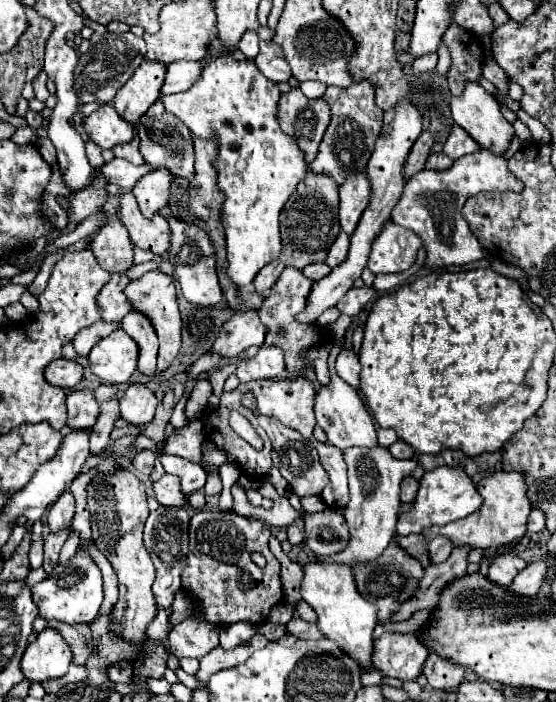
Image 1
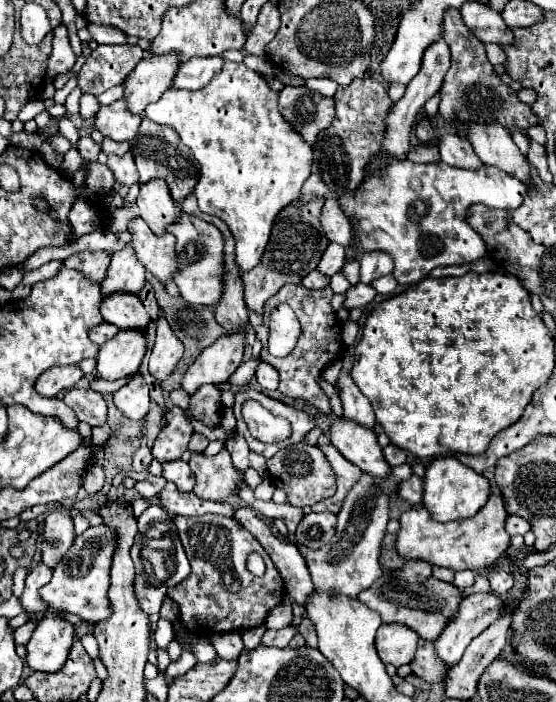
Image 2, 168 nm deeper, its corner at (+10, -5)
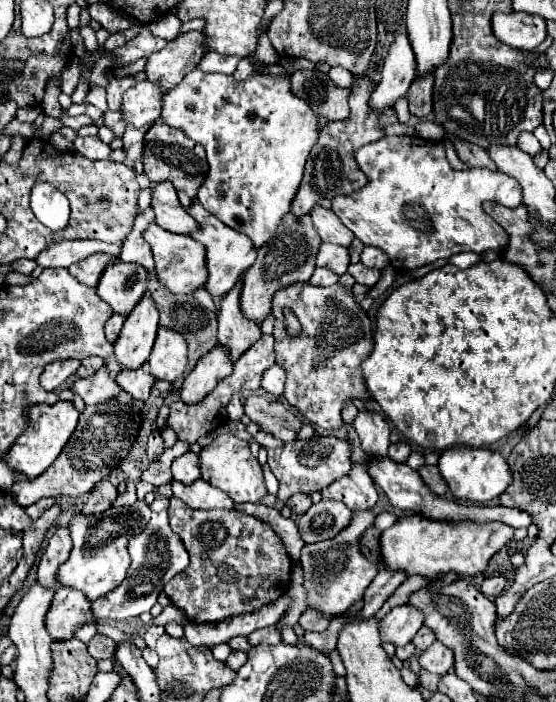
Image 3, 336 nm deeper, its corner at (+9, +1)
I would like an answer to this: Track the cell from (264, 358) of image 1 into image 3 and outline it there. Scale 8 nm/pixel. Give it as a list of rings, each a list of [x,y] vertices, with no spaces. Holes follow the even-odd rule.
[[[272,365],[262,375],[262,389],[274,397],[282,397],[284,395],[284,381],[286,381],[284,369],[280,365]]]

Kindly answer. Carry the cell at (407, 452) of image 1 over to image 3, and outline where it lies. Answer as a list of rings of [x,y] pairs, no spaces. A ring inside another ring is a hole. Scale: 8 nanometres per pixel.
[[[402,441],[390,443],[390,447],[388,447],[388,457],[390,457],[390,459],[394,459],[394,461],[398,461],[398,463],[404,463],[404,461],[408,459],[408,455],[410,455],[408,443],[402,443]]]

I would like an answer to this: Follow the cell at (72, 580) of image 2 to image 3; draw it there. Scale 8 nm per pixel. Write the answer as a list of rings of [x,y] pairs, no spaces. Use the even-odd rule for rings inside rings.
[[[136,501],[130,507],[110,507],[100,515],[84,515],[84,513],[74,515],[68,525],[68,529],[72,531],[74,547],[70,559],[58,569],[56,581],[62,587],[82,591],[88,597],[88,601],[96,601],[106,593],[110,593],[126,577],[130,565],[130,555],[126,549],[128,541],[134,535],[142,533],[148,519],[150,507],[146,505],[146,501]]]

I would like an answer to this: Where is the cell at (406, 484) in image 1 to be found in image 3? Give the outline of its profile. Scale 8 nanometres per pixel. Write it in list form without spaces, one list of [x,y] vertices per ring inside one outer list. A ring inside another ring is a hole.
[[[422,465],[422,467],[418,469],[418,473],[420,473],[422,481],[428,485],[428,489],[430,489],[434,495],[446,495],[446,493],[448,493],[446,483],[442,481],[442,477],[440,477],[440,473],[438,473],[438,467],[434,467],[434,465]]]

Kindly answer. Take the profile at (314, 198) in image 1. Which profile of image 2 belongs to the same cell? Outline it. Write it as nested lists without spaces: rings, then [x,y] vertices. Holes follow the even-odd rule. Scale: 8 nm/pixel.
[[[313,199],[307,205],[301,205],[299,201],[293,201],[289,207],[285,207],[273,225],[271,239],[265,247],[261,265],[253,267],[253,271],[243,273],[245,283],[245,303],[251,311],[263,313],[263,305],[269,297],[273,297],[285,283],[301,283],[301,279],[313,271],[327,249],[329,241],[325,239],[319,223],[319,213],[323,207],[323,199]]]

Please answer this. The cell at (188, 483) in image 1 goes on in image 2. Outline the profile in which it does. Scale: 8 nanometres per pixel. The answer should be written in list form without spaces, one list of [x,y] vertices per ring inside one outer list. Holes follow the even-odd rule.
[[[171,461],[163,463],[163,477],[167,481],[173,481],[181,491],[191,491],[195,485],[193,473],[185,461]]]

